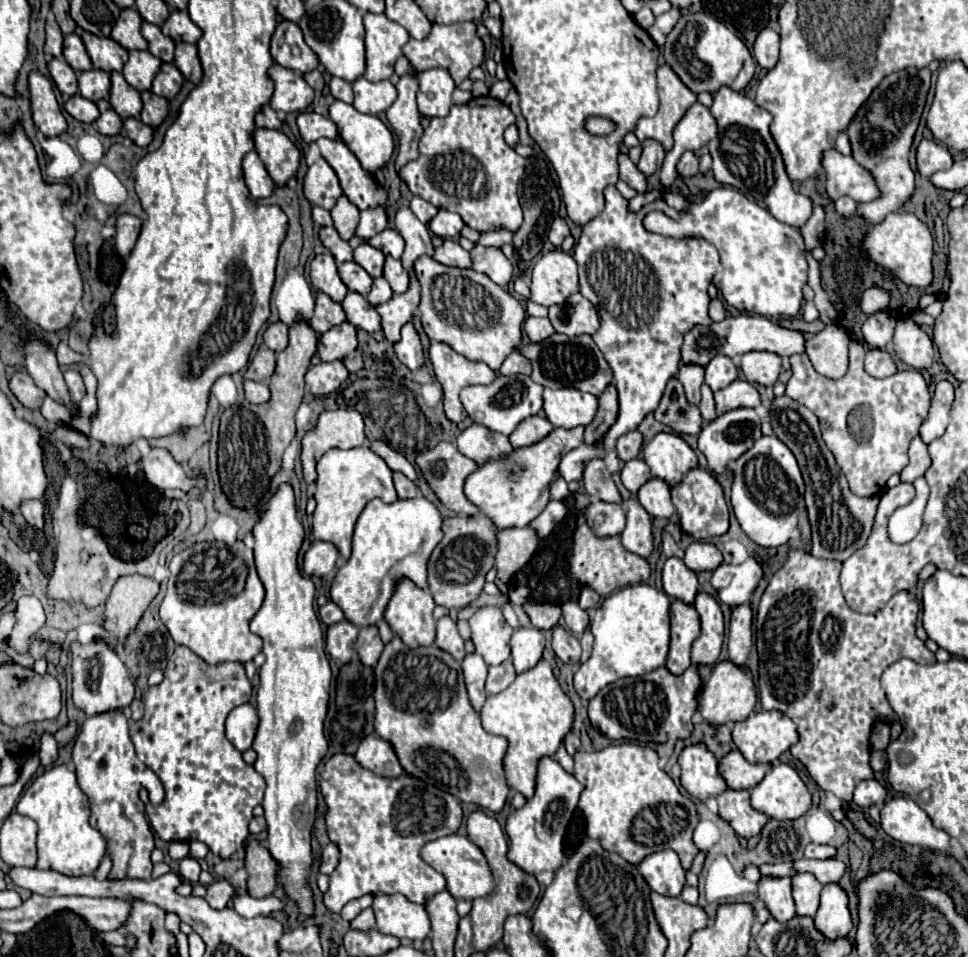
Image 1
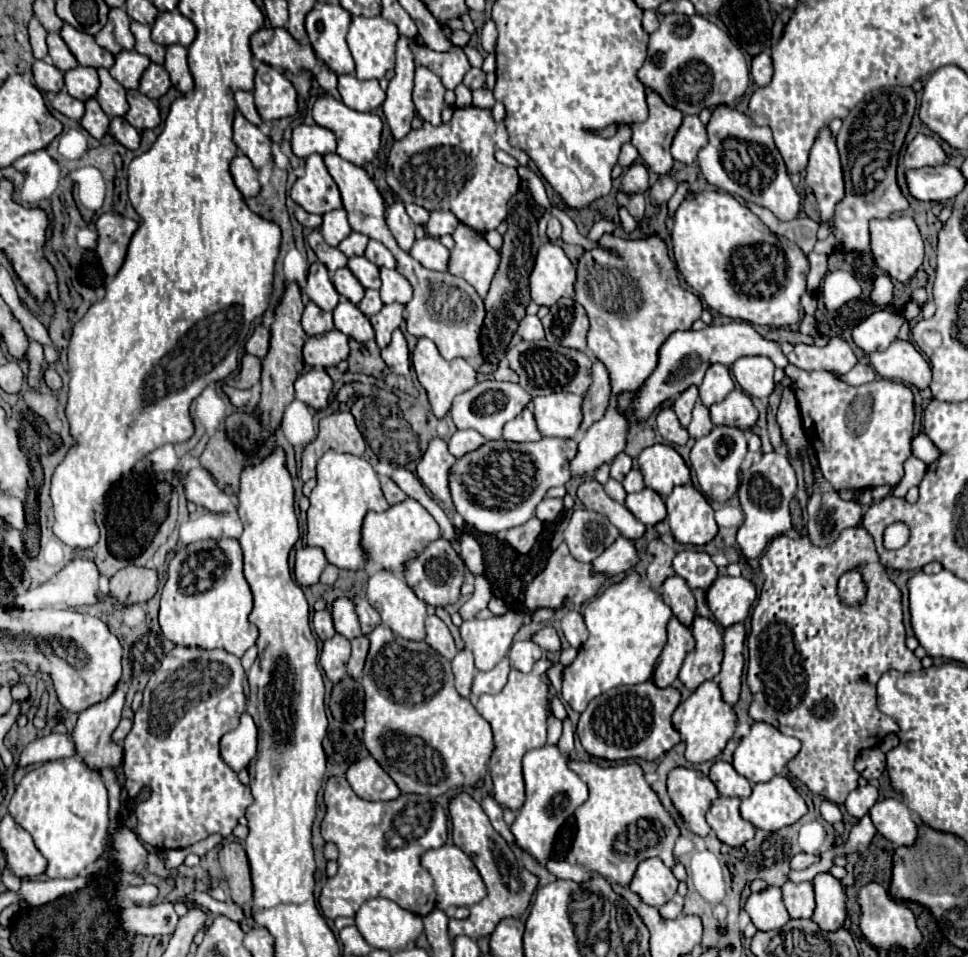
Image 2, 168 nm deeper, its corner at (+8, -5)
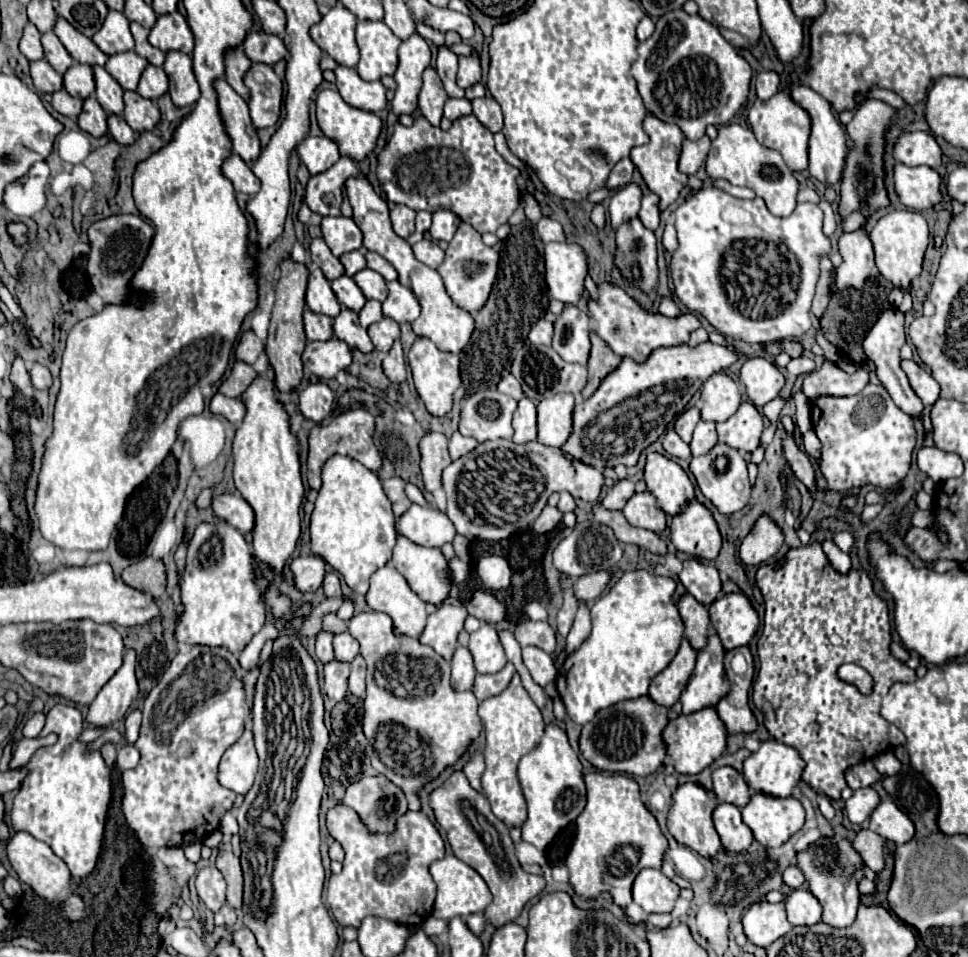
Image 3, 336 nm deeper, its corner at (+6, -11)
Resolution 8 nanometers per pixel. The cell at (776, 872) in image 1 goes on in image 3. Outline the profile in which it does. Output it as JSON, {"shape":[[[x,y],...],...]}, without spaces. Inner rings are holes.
{"shape":[[[860,830],[858,836],[854,838],[854,848],[860,852],[862,860],[866,862],[866,866],[870,866],[870,870],[880,872],[884,868],[884,838],[878,836],[872,830]]]}

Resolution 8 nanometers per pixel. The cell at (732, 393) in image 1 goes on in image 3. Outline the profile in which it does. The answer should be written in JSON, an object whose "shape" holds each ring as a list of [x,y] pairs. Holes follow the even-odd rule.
{"shape":[[[744,402],[726,422],[716,424],[718,442],[724,442],[730,448],[742,452],[754,452],[760,446],[762,428],[762,416],[750,402]]]}

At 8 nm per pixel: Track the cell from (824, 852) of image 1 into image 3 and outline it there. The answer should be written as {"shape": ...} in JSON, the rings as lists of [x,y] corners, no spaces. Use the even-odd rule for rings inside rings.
{"shape":[[[790,866],[790,868],[784,870],[782,880],[784,880],[784,884],[786,884],[788,888],[796,890],[796,888],[800,888],[800,886],[804,884],[804,874],[798,870],[798,866]]]}

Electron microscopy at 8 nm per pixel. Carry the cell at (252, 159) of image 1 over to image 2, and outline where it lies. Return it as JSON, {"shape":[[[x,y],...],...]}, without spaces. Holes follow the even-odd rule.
{"shape":[[[242,152],[232,160],[230,166],[232,178],[238,186],[238,190],[242,192],[244,198],[252,198],[260,194],[260,182],[258,182],[258,170],[252,166],[252,162],[248,160],[248,156],[244,156]]]}

